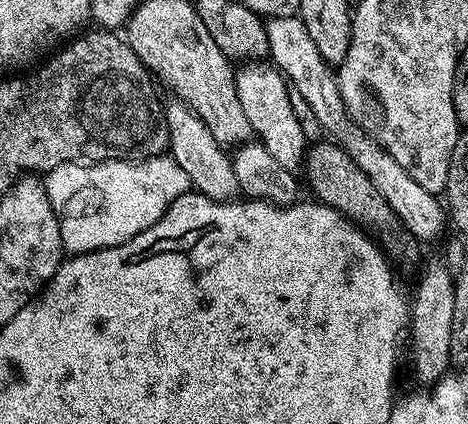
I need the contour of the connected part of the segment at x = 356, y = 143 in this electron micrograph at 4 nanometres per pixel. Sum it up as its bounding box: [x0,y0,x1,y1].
[265,17,447,243]

